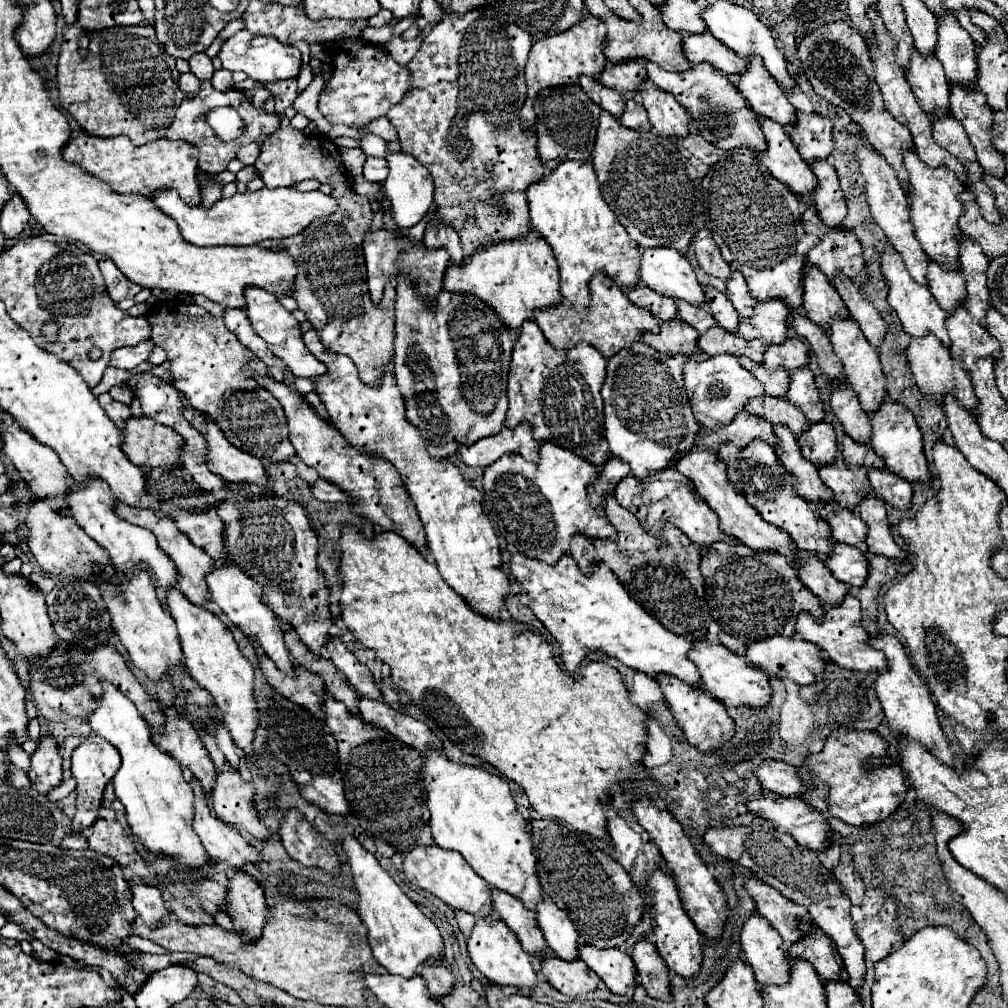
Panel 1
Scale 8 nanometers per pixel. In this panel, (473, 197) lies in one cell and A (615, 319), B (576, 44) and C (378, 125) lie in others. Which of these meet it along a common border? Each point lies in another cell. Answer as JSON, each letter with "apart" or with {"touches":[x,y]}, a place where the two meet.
{"A":"apart","B":{"touches":[530,49]},"C":{"touches":[392,125]}}

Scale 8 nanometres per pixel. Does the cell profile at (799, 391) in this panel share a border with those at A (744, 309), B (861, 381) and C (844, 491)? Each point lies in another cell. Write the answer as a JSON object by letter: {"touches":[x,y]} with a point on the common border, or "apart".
{"A":"apart","B":"apart","C":"apart"}

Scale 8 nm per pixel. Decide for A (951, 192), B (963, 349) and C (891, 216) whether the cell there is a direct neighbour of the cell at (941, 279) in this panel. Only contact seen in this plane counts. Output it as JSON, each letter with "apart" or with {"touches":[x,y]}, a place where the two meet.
{"A":{"touches":[944,265]},"B":{"touches":[956,309]},"C":{"touches":[926,274]}}

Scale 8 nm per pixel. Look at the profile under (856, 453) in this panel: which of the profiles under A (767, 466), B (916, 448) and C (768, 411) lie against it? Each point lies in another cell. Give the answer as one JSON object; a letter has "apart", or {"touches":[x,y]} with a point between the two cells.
{"A":"apart","B":{"touches":[878,455]},"C":"apart"}

